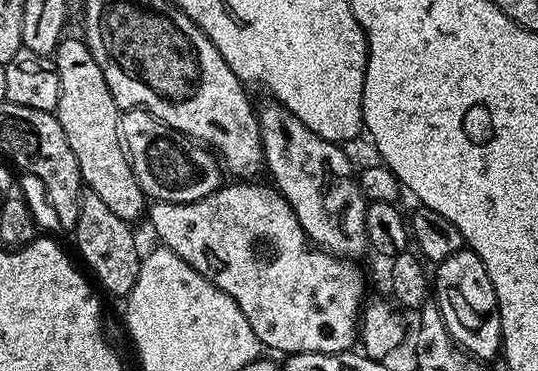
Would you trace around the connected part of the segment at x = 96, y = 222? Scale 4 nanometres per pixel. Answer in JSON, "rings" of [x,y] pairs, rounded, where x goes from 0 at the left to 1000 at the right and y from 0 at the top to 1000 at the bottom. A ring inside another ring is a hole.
{"rings":[[[160,518],[152,526],[145,601],[134,612],[145,685],[160,704],[158,725],[182,747],[180,768],[204,792],[238,798],[253,765],[253,744],[264,720],[266,687],[257,685],[257,652],[249,644],[243,601],[223,593],[216,571],[204,569],[201,550],[186,528]]]}

